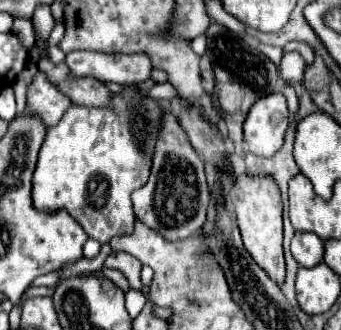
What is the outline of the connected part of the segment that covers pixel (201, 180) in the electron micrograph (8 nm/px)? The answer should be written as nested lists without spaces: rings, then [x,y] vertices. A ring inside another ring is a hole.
[[[164,111],[162,115],[162,127],[152,157],[150,179],[142,189],[132,193],[132,203],[136,219],[148,223],[148,227],[160,231],[160,235],[172,241],[194,235],[206,223],[210,209],[210,191],[204,175],[204,163],[188,143],[184,129],[170,111]]]

